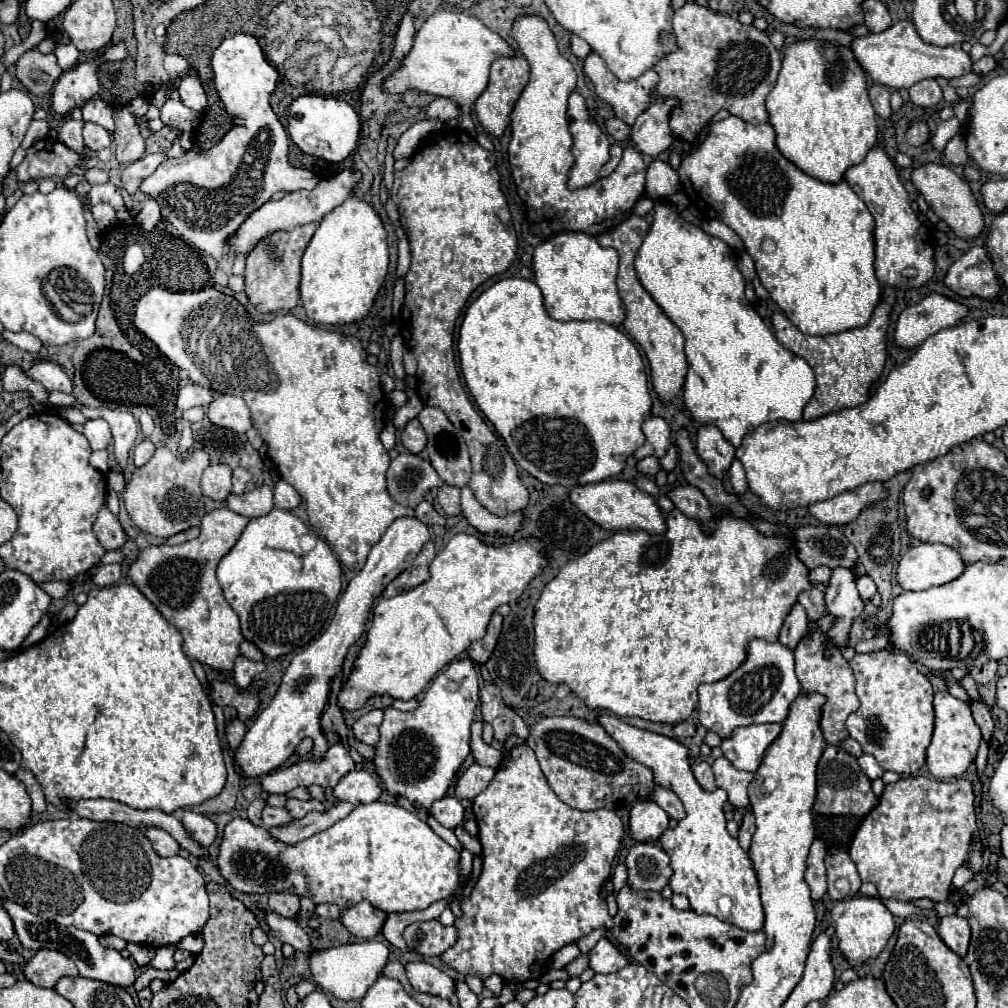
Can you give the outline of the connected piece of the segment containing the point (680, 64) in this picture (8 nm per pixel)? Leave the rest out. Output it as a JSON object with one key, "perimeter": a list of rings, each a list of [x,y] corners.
{"perimeter":[[[685,3],[673,15],[673,35],[677,39],[677,51],[659,59],[653,67],[659,73],[659,83],[653,89],[653,101],[665,101],[667,97],[673,97],[677,101],[677,105],[669,113],[669,127],[679,141],[693,143],[701,127],[721,109],[727,109],[731,115],[741,117],[751,125],[769,121],[765,97],[777,81],[777,73],[781,69],[781,55],[773,47],[765,31],[759,31],[753,25],[743,25],[735,17],[715,13],[703,5]]]}

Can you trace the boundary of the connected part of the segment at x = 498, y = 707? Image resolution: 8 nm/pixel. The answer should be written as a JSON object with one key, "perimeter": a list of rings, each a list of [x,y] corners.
{"perimeter":[[[489,683],[483,685],[481,711],[483,711],[483,721],[489,723],[495,731],[495,741],[505,743],[509,735],[517,735],[521,739],[529,737],[529,727],[511,707],[503,703],[499,689],[495,685],[489,685]]]}

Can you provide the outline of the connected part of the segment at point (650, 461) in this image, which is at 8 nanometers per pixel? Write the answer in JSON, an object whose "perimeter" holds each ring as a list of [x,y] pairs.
{"perimeter":[[[645,457],[645,459],[641,459],[641,461],[637,463],[637,471],[639,471],[641,475],[655,477],[657,471],[659,471],[659,461],[657,461],[657,457]]]}

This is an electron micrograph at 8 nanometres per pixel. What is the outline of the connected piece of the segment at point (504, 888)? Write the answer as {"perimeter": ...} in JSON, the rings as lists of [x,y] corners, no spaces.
{"perimeter":[[[519,745],[511,753],[507,769],[497,771],[497,775],[493,777],[489,787],[473,799],[473,815],[475,815],[475,821],[479,825],[479,841],[481,841],[481,847],[483,847],[483,853],[481,853],[483,855],[483,871],[481,871],[479,881],[475,883],[471,895],[461,901],[463,917],[455,921],[459,937],[457,937],[457,943],[449,951],[445,951],[441,955],[441,961],[451,965],[461,975],[475,975],[475,977],[485,979],[485,977],[495,973],[495,975],[499,975],[499,977],[503,977],[507,981],[523,983],[523,981],[531,979],[531,975],[529,975],[529,965],[531,963],[535,963],[535,961],[549,961],[549,957],[555,951],[559,951],[563,945],[579,941],[581,937],[589,935],[593,929],[599,929],[599,927],[611,929],[613,927],[613,919],[607,913],[607,903],[605,903],[603,897],[599,897],[599,887],[601,887],[601,883],[607,877],[611,877],[613,861],[615,861],[615,857],[617,857],[617,853],[621,849],[621,841],[623,841],[623,835],[625,835],[623,823],[621,823],[621,819],[619,819],[619,815],[615,811],[611,811],[611,809],[577,811],[577,809],[571,809],[569,805],[565,805],[563,801],[559,801],[557,795],[549,789],[549,785],[545,781],[545,775],[543,775],[543,771],[541,771],[541,767],[539,767],[539,763],[535,759],[533,749],[529,749],[527,745]]]}

